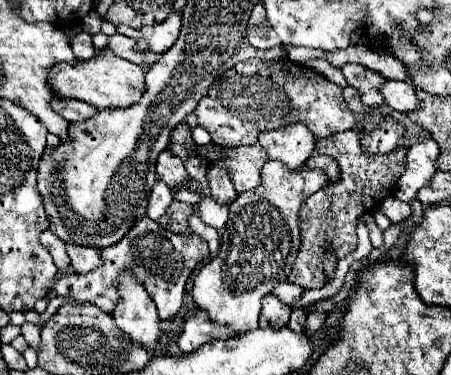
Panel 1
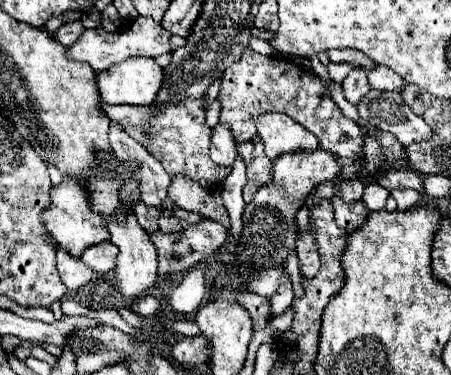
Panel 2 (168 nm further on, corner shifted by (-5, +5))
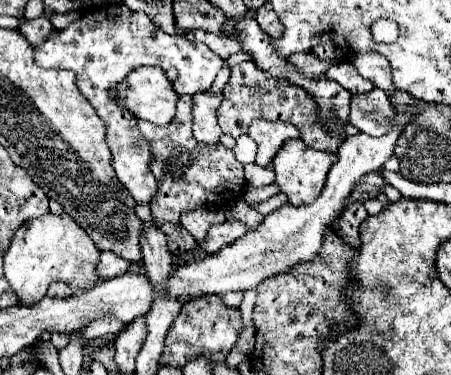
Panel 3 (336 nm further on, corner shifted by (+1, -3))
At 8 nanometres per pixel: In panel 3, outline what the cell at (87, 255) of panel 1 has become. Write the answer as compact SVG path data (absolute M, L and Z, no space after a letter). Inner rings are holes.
M102 252L100 254L100 262L96 266L96 274L100 280L110 280L112 276L120 276L120 274L126 274L130 268L130 264L116 256L114 252Z

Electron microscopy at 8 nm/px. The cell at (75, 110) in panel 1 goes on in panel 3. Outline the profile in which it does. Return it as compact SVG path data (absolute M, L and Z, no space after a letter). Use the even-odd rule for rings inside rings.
M192 96L178 98L176 116L170 124L156 126L138 120L138 128L152 148L150 170L160 184L160 192L150 204L154 224L178 224L180 214L186 210L206 204L228 204L234 198L240 198L246 182L242 164L234 158L234 152L222 144L216 144L216 148L204 148L202 144L196 144L192 136Z

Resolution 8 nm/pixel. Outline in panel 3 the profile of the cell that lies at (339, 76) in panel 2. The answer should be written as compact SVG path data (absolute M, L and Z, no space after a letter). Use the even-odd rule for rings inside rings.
M344 60L338 66L330 66L326 76L338 84L342 84L348 92L352 94L362 94L362 92L370 92L374 86L370 80L362 80L362 76L356 72L354 64L350 60Z

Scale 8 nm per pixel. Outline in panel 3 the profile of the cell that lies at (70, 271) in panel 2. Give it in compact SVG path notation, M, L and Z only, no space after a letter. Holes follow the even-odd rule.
M52 282L50 288L48 288L48 296L60 296L60 298L72 296L72 292L74 292L74 290L68 288L66 282Z

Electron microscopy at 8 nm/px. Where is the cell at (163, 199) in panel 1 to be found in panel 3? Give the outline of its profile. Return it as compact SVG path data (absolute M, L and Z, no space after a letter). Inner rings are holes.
M112 2L86 10L80 20L72 22L66 30L58 30L56 36L46 40L40 48L34 48L34 52L36 64L42 68L76 72L76 86L106 124L106 144L110 148L112 166L120 184L134 196L136 204L150 204L158 194L158 180L148 168L148 142L142 138L136 126L136 118L120 110L110 98L110 92L118 82L124 82L136 66L156 66L162 70L176 68L178 79L173 83L174 90L179 96L194 96L198 90L208 90L212 86L224 64L222 58L214 54L206 44L188 42L178 34L164 34L142 12L134 14L124 8L124 4Z

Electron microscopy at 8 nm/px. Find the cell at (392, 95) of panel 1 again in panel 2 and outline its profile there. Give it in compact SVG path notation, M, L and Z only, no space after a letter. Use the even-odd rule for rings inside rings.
M376 64L374 68L368 70L368 80L370 80L372 88L394 90L394 92L400 92L402 84L404 84L404 80L396 72L392 72L390 68L386 68L382 64Z

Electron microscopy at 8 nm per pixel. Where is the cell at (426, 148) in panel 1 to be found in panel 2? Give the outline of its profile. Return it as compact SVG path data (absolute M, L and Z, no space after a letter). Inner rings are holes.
M370 90L356 108L368 126L376 126L382 132L394 134L404 146L430 140L432 136L430 126L412 112L398 92Z

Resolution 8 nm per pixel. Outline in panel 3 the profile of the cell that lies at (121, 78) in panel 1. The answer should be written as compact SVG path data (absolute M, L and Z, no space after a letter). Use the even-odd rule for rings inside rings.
M136 68L132 74L132 88L116 88L114 102L140 120L154 124L168 124L176 110L178 94L162 68Z

